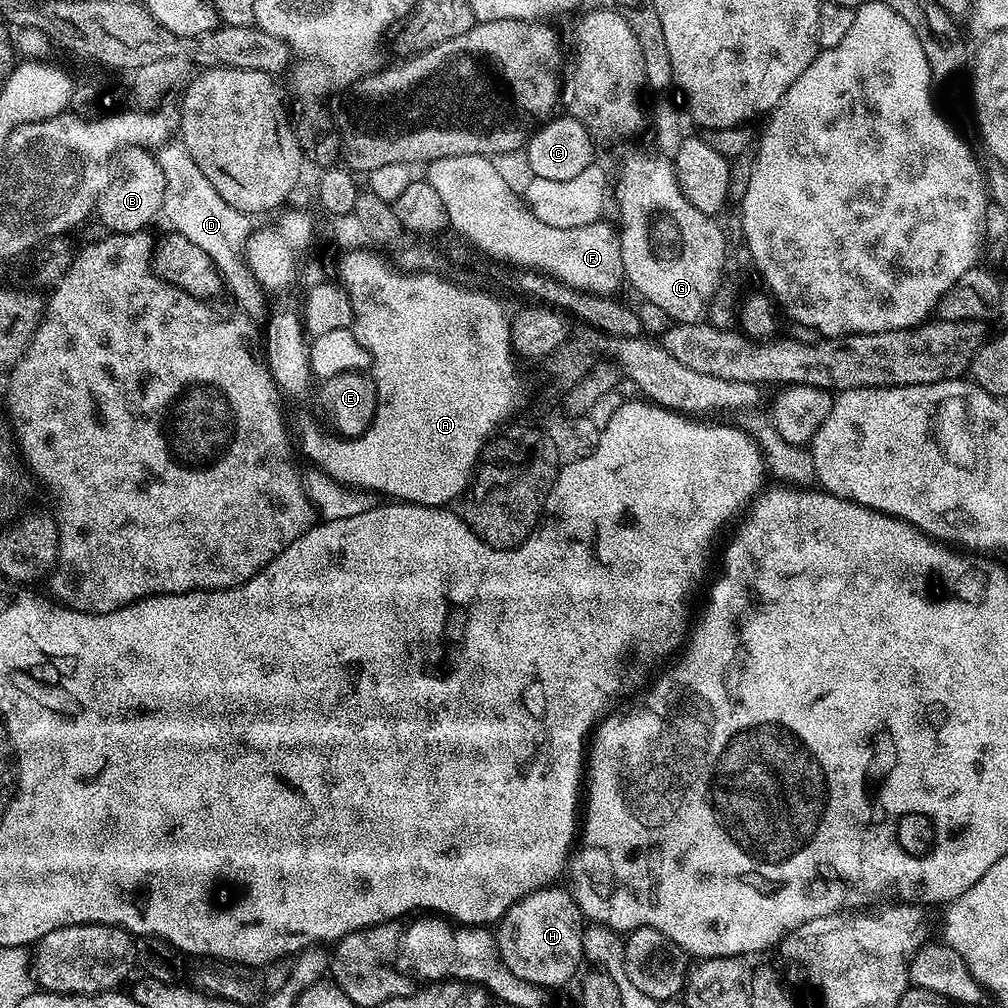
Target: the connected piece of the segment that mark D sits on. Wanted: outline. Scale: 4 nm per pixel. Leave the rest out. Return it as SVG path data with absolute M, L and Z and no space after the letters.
M164 142L154 152L158 166L162 166L162 174L166 178L163 219L168 219L168 228L173 233L184 235L210 256L220 272L227 295L236 299L237 306L244 310L243 315L249 321L267 321L270 313L268 314L268 300L264 297L266 289L256 280L245 255L248 237L254 228L254 224L248 221L251 220L249 213L230 206L230 202L226 202L226 198L222 198L222 194L218 194L214 186L210 186L210 178L206 178L206 174L198 170L198 162L190 158L184 143L175 143Z

